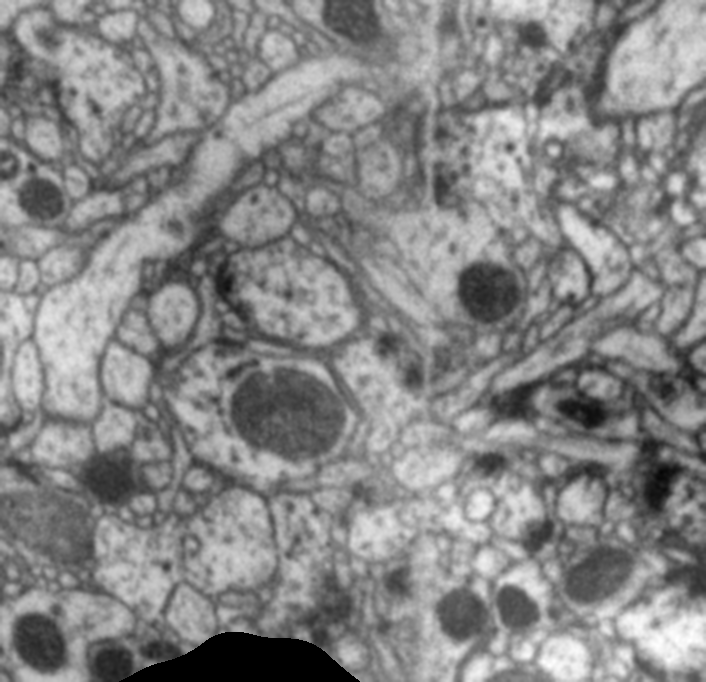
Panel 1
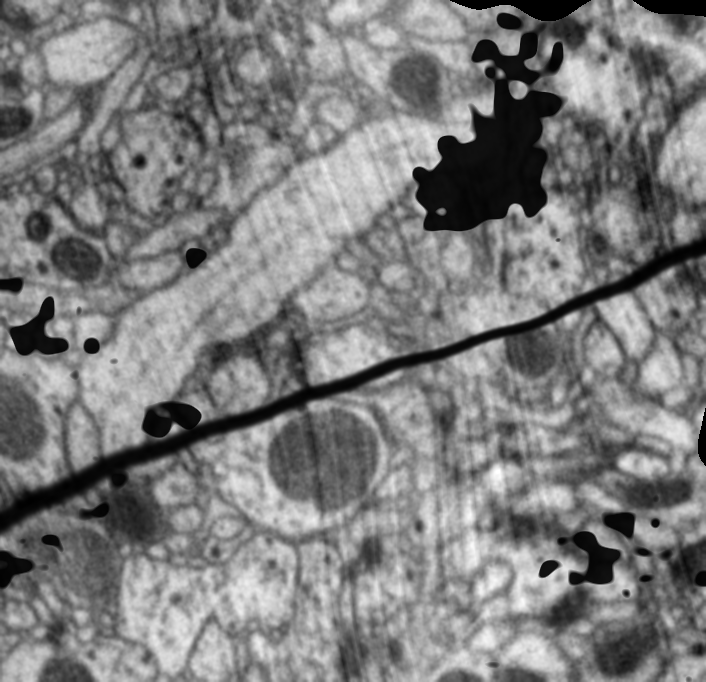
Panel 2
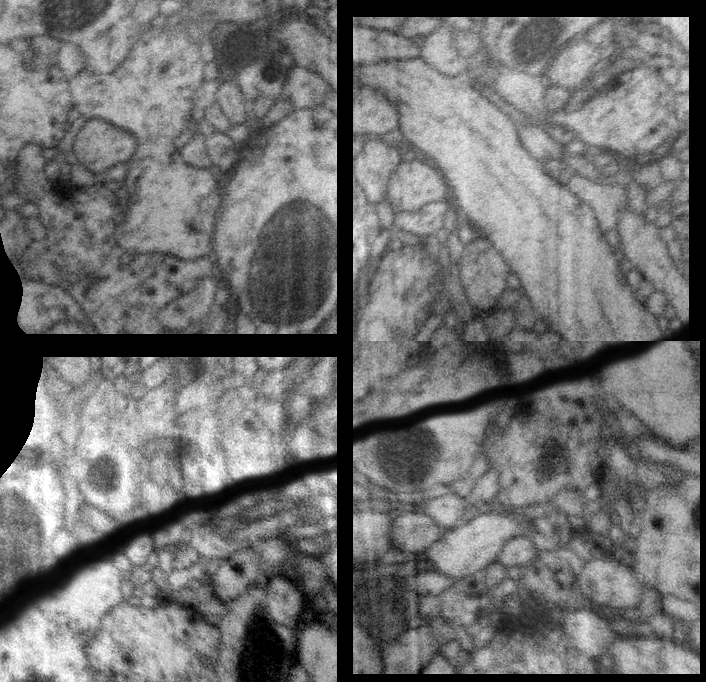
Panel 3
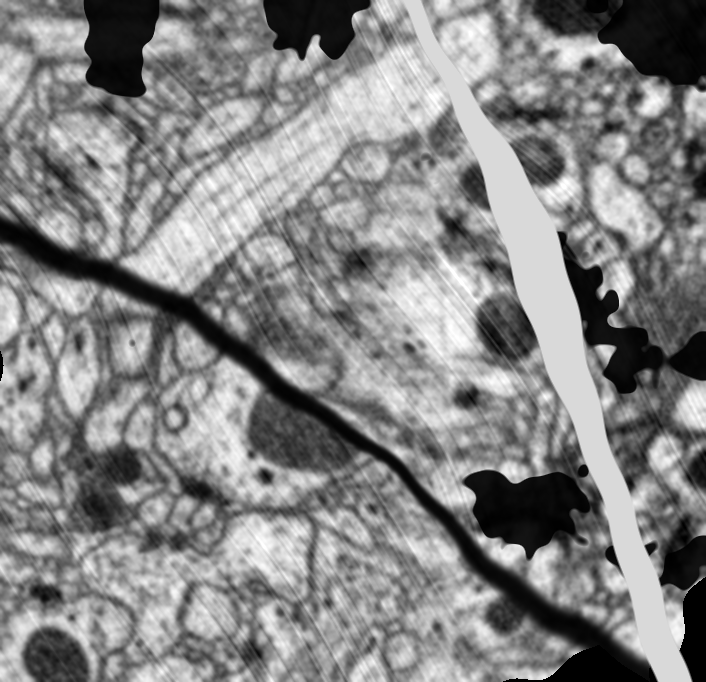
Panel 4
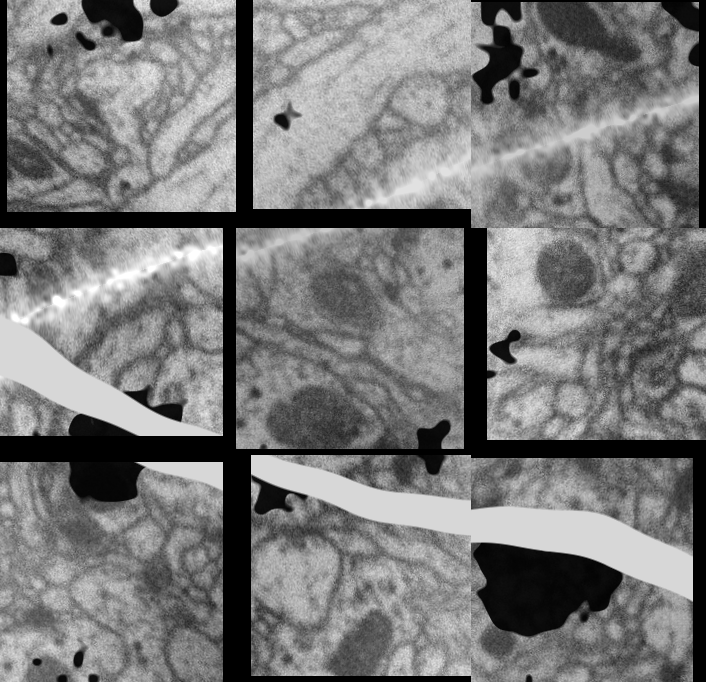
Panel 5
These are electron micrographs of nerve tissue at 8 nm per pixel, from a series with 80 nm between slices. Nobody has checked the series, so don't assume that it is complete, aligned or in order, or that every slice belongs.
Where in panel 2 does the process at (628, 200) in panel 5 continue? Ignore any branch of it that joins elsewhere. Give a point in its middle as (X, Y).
(623, 311)

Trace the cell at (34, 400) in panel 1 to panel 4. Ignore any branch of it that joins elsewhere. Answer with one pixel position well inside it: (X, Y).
(78, 377)

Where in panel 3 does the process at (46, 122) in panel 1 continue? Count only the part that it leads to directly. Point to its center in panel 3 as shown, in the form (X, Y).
(568, 68)

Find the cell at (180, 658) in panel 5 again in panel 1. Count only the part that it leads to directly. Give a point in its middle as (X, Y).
(188, 613)

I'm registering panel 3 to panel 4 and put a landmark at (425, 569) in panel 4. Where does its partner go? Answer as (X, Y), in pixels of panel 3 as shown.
(148, 397)

